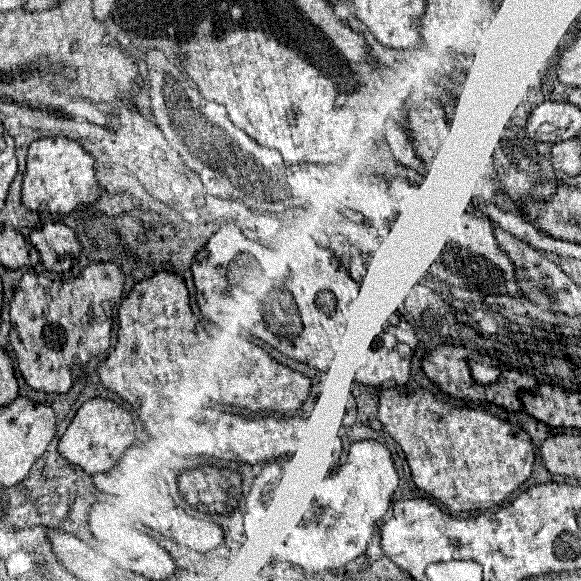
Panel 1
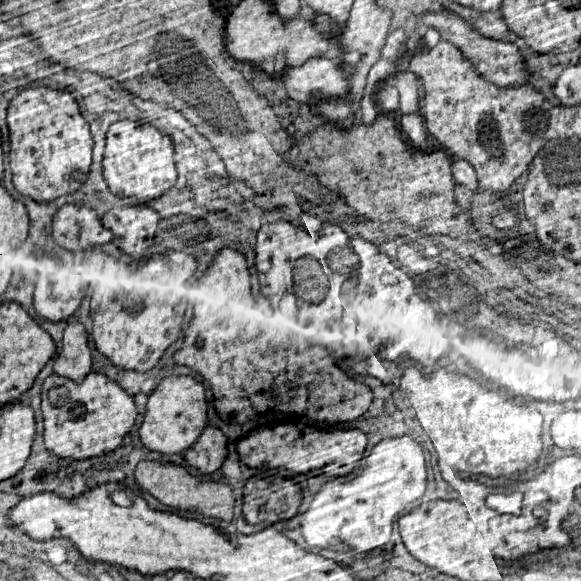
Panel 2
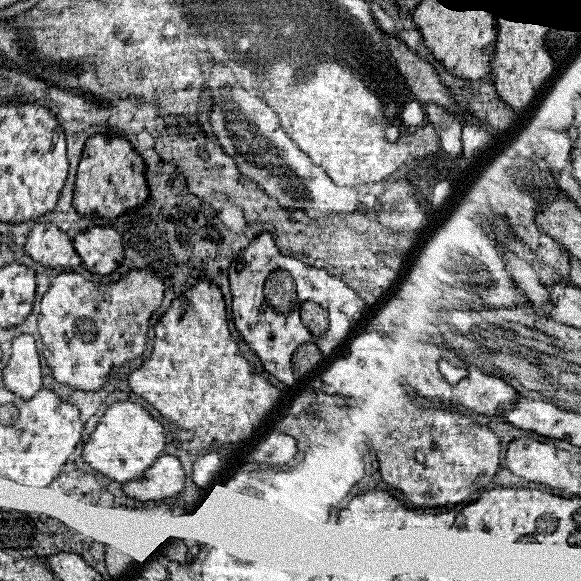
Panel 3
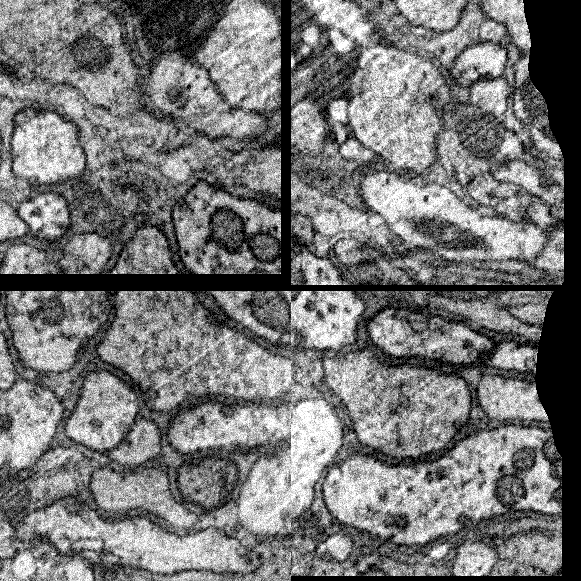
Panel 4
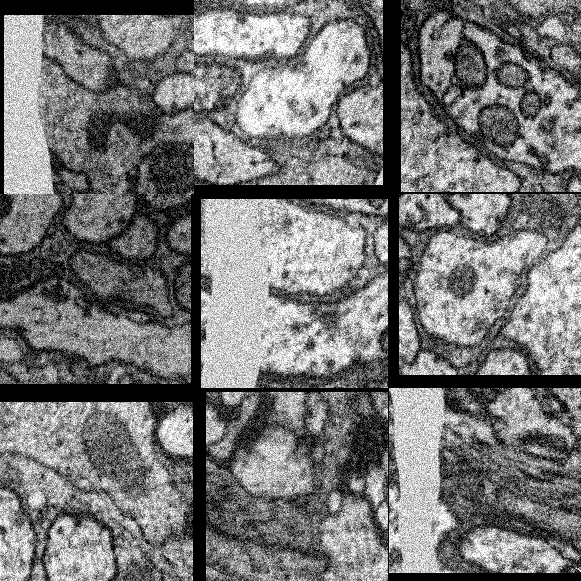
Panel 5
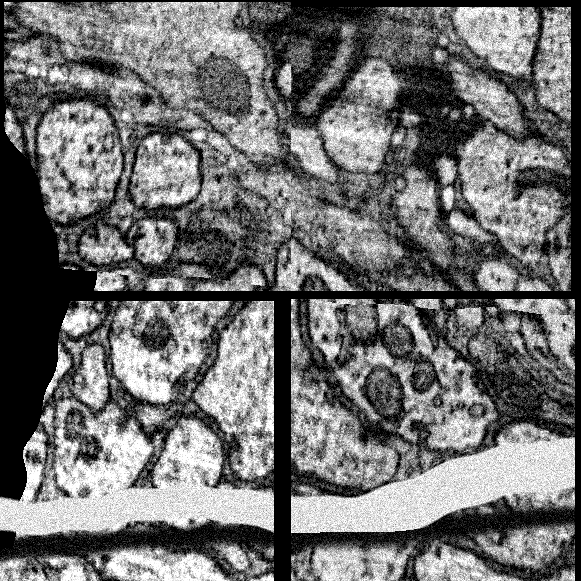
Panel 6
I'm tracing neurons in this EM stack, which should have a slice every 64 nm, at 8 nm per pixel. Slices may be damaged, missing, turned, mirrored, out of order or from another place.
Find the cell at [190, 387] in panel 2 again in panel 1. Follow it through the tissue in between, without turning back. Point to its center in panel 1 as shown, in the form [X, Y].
[100, 429]

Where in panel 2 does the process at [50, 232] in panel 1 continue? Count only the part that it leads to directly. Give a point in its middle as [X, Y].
[134, 227]

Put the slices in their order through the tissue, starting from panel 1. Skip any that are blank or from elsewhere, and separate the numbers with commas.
1, 3, 4, 6, 5, 2

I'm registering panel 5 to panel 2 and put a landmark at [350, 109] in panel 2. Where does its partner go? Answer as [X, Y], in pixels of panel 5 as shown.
[314, 500]

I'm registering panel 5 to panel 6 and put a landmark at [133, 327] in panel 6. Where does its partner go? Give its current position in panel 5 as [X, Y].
[438, 275]

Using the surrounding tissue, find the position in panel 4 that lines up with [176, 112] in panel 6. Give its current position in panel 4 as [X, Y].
[46, 91]

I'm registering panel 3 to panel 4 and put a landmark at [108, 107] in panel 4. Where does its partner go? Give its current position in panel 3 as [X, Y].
[179, 145]

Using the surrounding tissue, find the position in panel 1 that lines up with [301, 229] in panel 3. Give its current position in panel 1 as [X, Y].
[261, 220]

